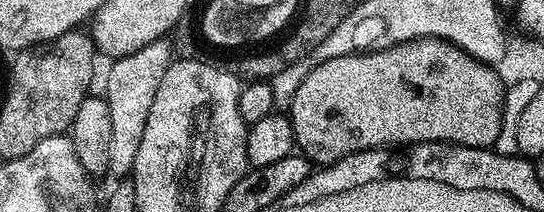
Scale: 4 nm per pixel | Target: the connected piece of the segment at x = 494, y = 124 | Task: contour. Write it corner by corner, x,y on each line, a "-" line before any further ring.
414,39
383,51
332,57
316,65
290,99
288,118
297,150
311,164
329,165
357,151
406,149
416,143
493,148
502,128
503,102
504,84
493,66
473,59
446,39

